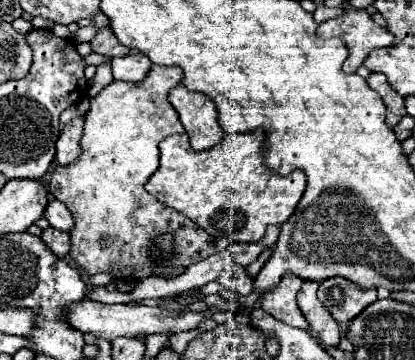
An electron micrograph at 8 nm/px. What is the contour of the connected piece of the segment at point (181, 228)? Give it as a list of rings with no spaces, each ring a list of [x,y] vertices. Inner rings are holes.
[[[152,64],[150,72],[146,74],[146,78],[144,78],[142,82],[122,82],[122,80],[114,80],[114,82],[110,82],[108,86],[104,86],[104,88],[90,100],[90,110],[88,110],[88,114],[86,114],[86,126],[84,126],[84,134],[82,134],[82,142],[80,142],[80,144],[82,144],[82,156],[80,156],[80,160],[72,162],[72,164],[68,164],[68,166],[58,166],[58,168],[54,170],[54,174],[52,174],[52,180],[50,180],[50,186],[48,186],[50,194],[52,194],[56,200],[64,202],[64,204],[68,206],[68,210],[72,212],[72,216],[74,216],[74,230],[70,232],[70,242],[72,242],[70,256],[72,256],[72,258],[80,264],[80,268],[84,268],[90,276],[96,274],[96,272],[114,272],[114,276],[120,278],[120,280],[122,280],[122,278],[136,278],[136,280],[142,280],[142,278],[152,276],[152,274],[158,274],[158,276],[164,276],[164,278],[172,278],[172,276],[182,274],[182,272],[184,272],[184,266],[190,266],[190,264],[194,264],[194,262],[200,262],[200,260],[204,260],[204,258],[208,258],[208,256],[212,256],[212,254],[224,250],[224,248],[230,244],[228,240],[212,238],[210,234],[206,234],[204,230],[200,230],[196,224],[192,224],[188,218],[184,218],[184,216],[178,214],[176,210],[164,206],[162,202],[158,202],[154,196],[150,196],[150,194],[144,190],[146,180],[148,180],[148,178],[156,172],[156,168],[158,168],[158,156],[160,156],[160,154],[158,154],[158,144],[160,144],[164,138],[172,136],[172,134],[184,134],[182,122],[180,122],[176,110],[172,108],[172,104],[168,102],[170,90],[176,88],[178,84],[182,84],[182,76],[184,76],[184,70],[182,70],[180,66],[158,66],[158,64]],[[158,232],[172,232],[172,234],[174,234],[174,242],[176,242],[178,246],[176,246],[176,252],[174,252],[172,262],[162,262],[162,264],[160,264],[160,262],[152,262],[152,260],[148,258],[148,248],[150,248],[150,244],[152,244],[152,238],[154,238]],[[102,236],[110,236],[110,238],[114,240],[114,244],[112,244],[108,250],[104,250],[104,248],[100,246],[100,238],[102,238]]]

